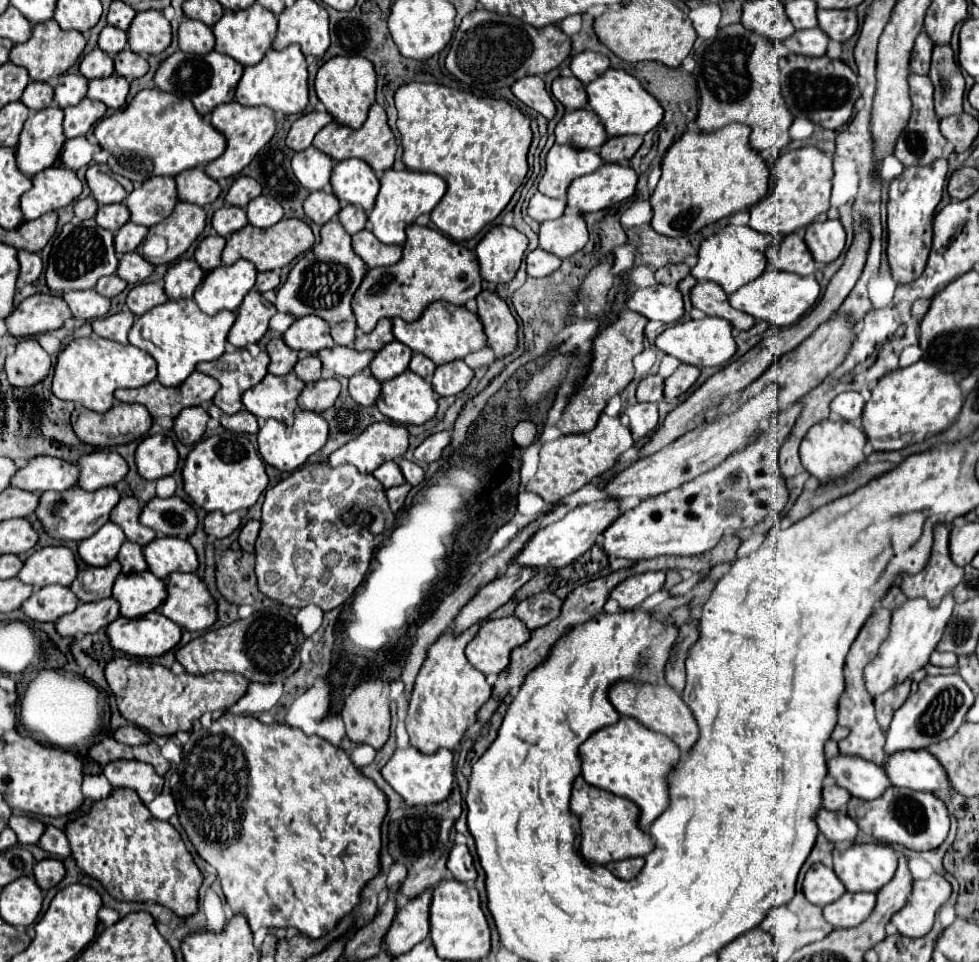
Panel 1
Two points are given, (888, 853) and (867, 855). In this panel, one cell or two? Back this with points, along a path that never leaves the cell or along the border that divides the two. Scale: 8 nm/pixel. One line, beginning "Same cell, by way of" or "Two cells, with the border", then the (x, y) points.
Same cell, by way of (878, 854)

